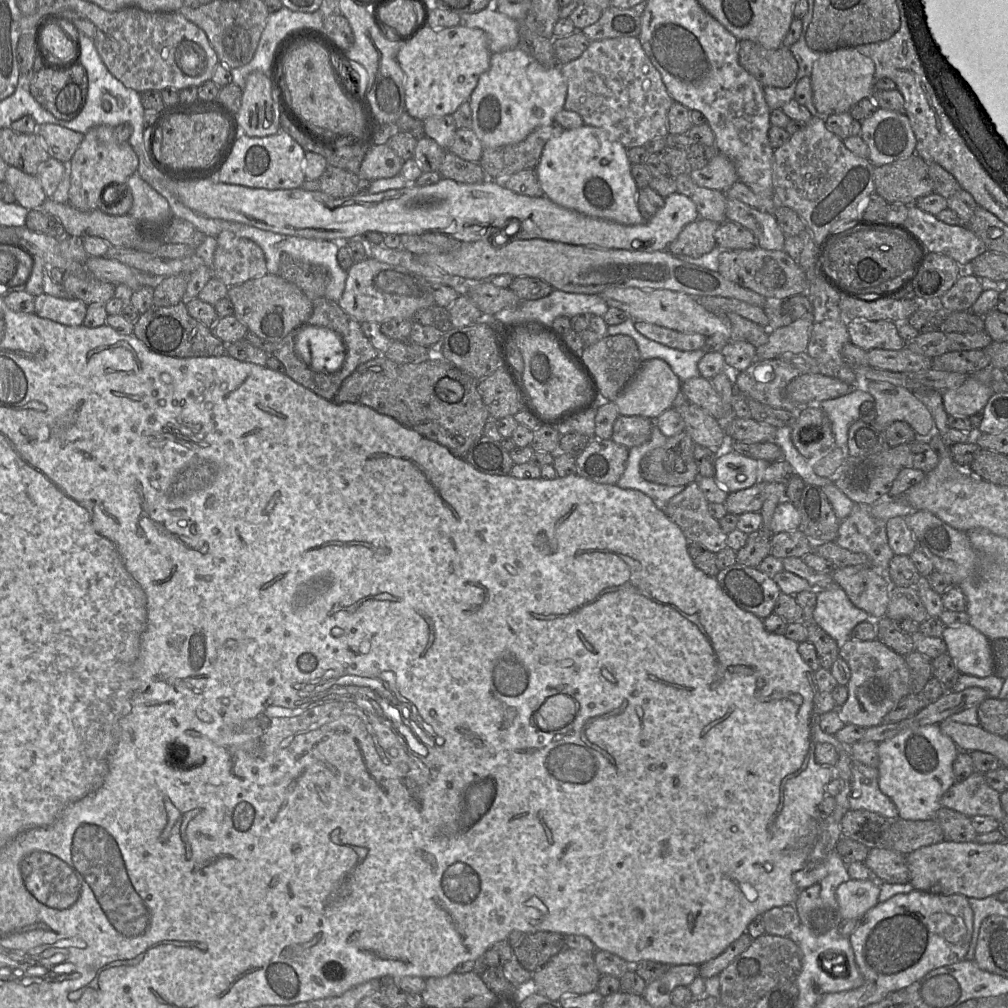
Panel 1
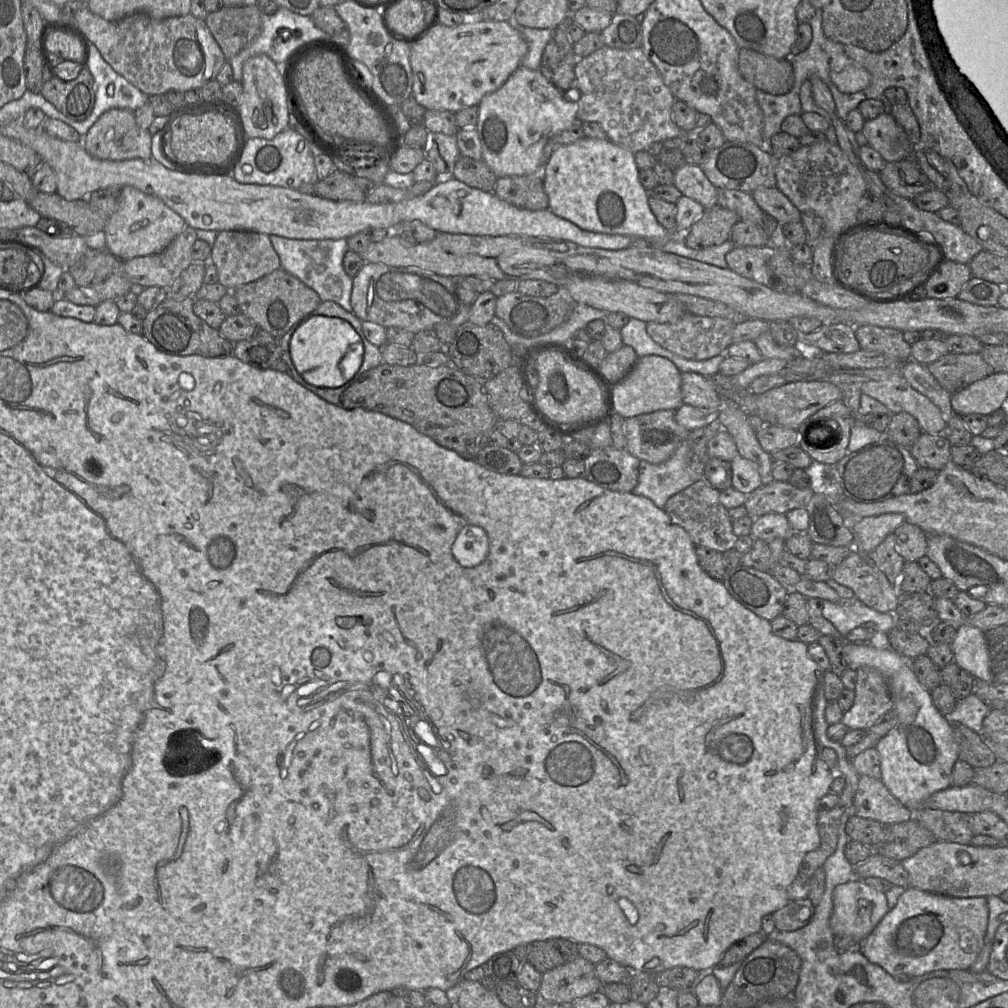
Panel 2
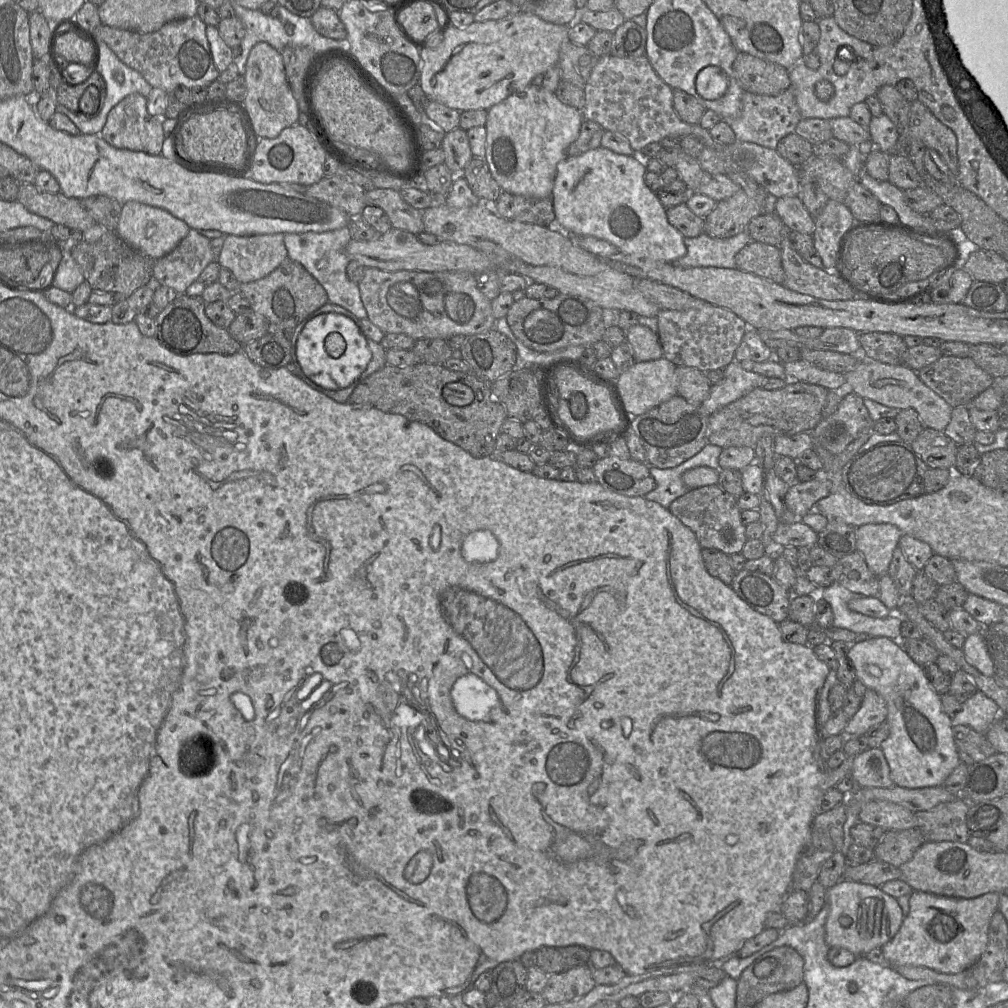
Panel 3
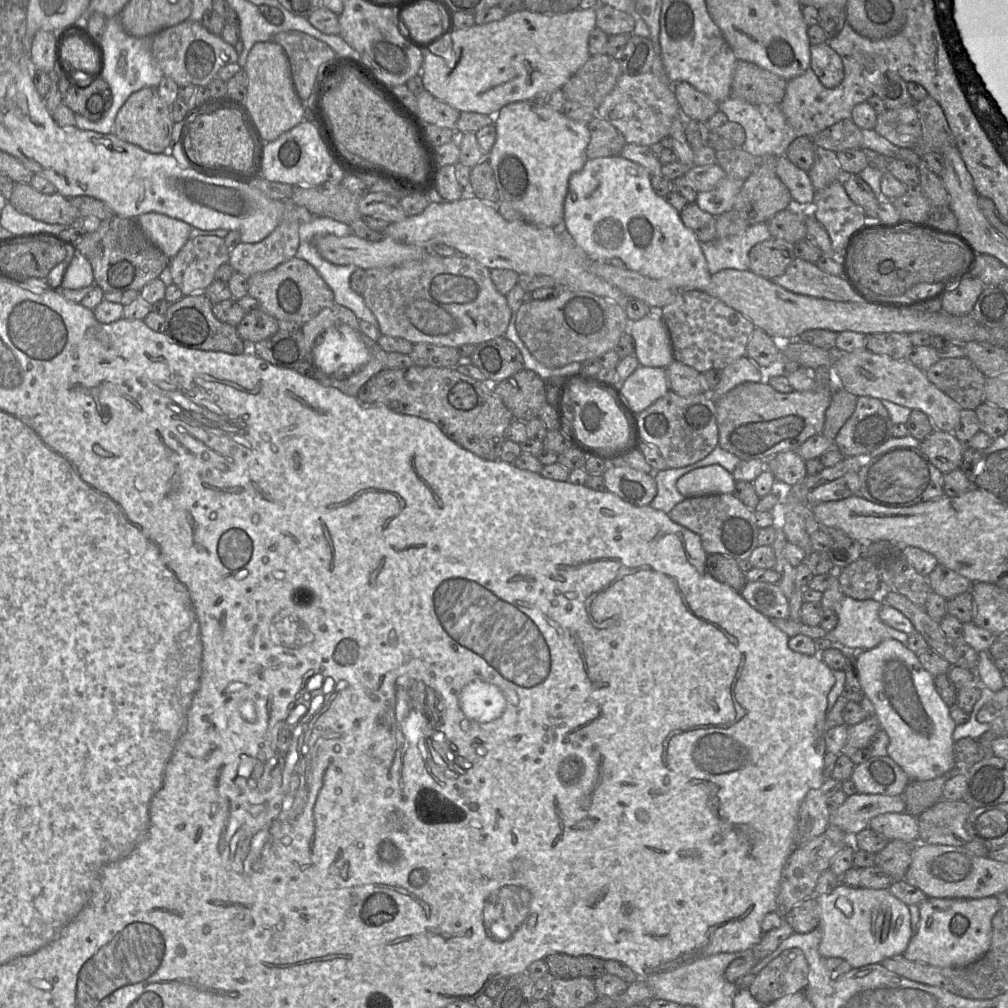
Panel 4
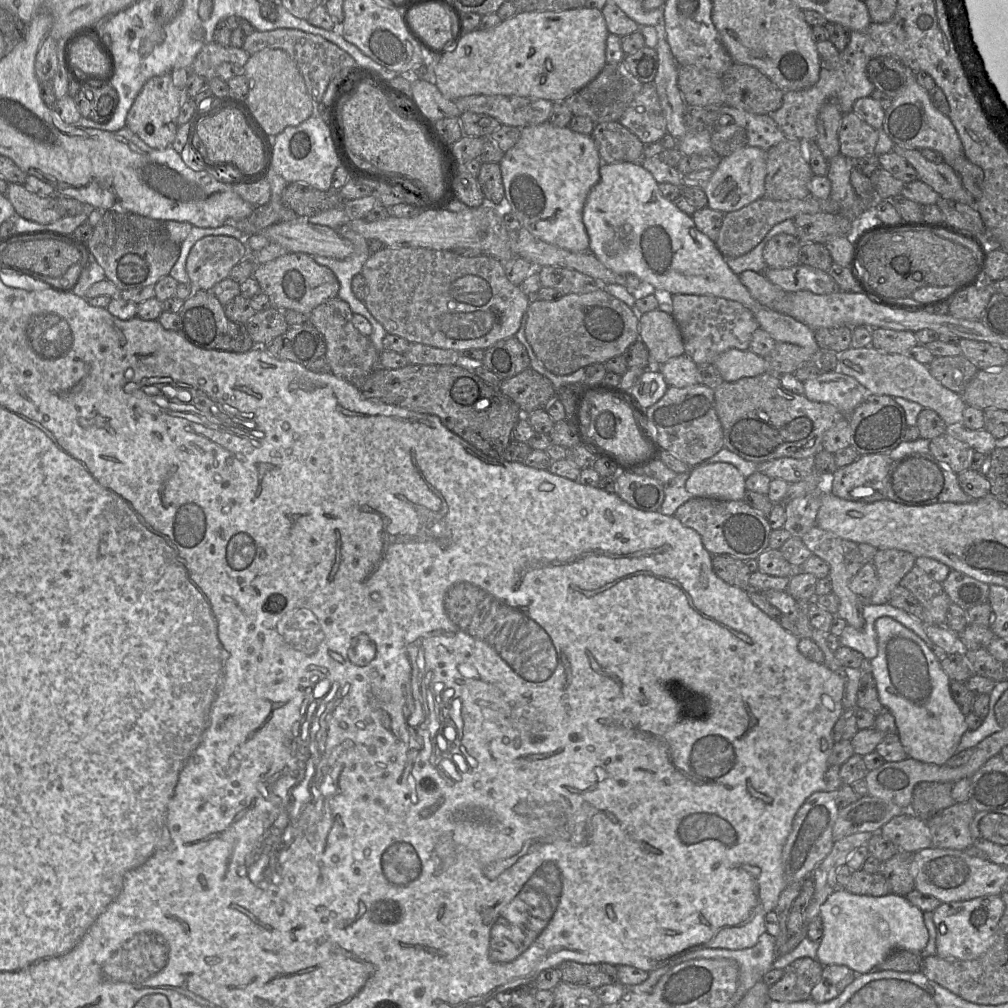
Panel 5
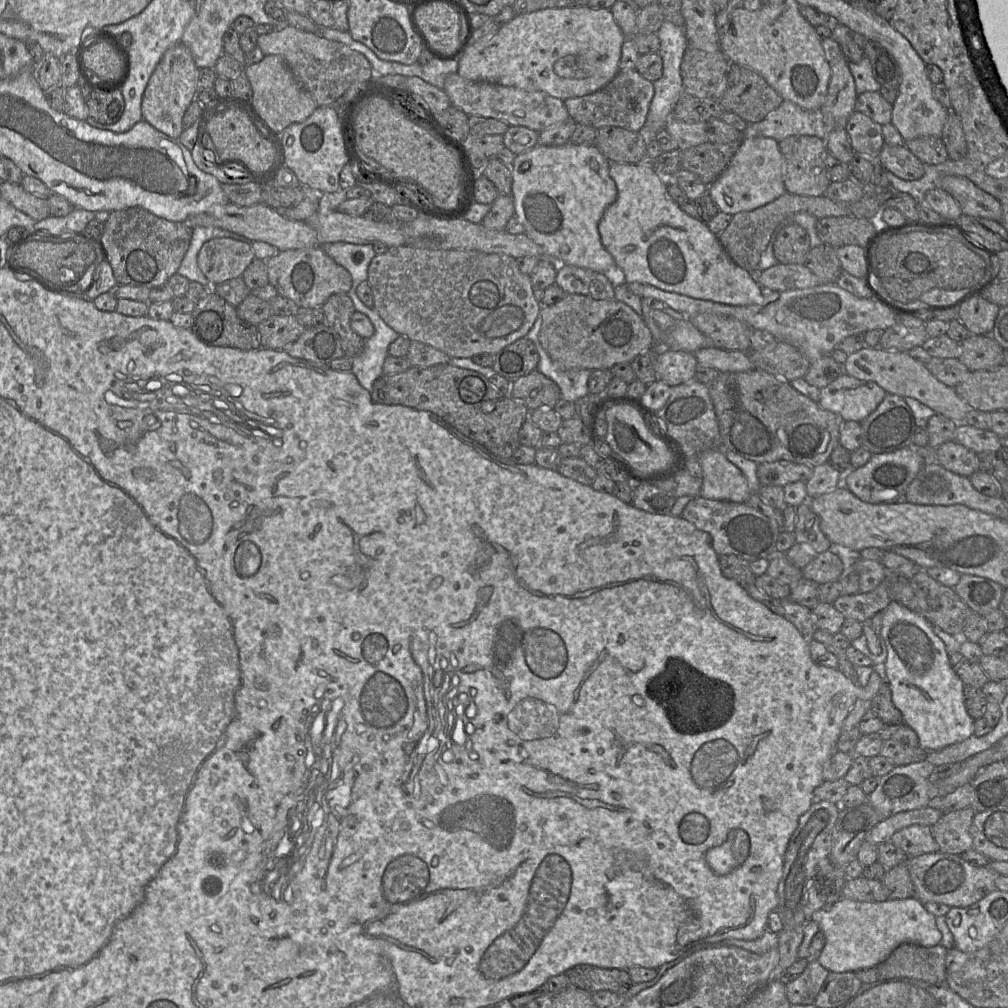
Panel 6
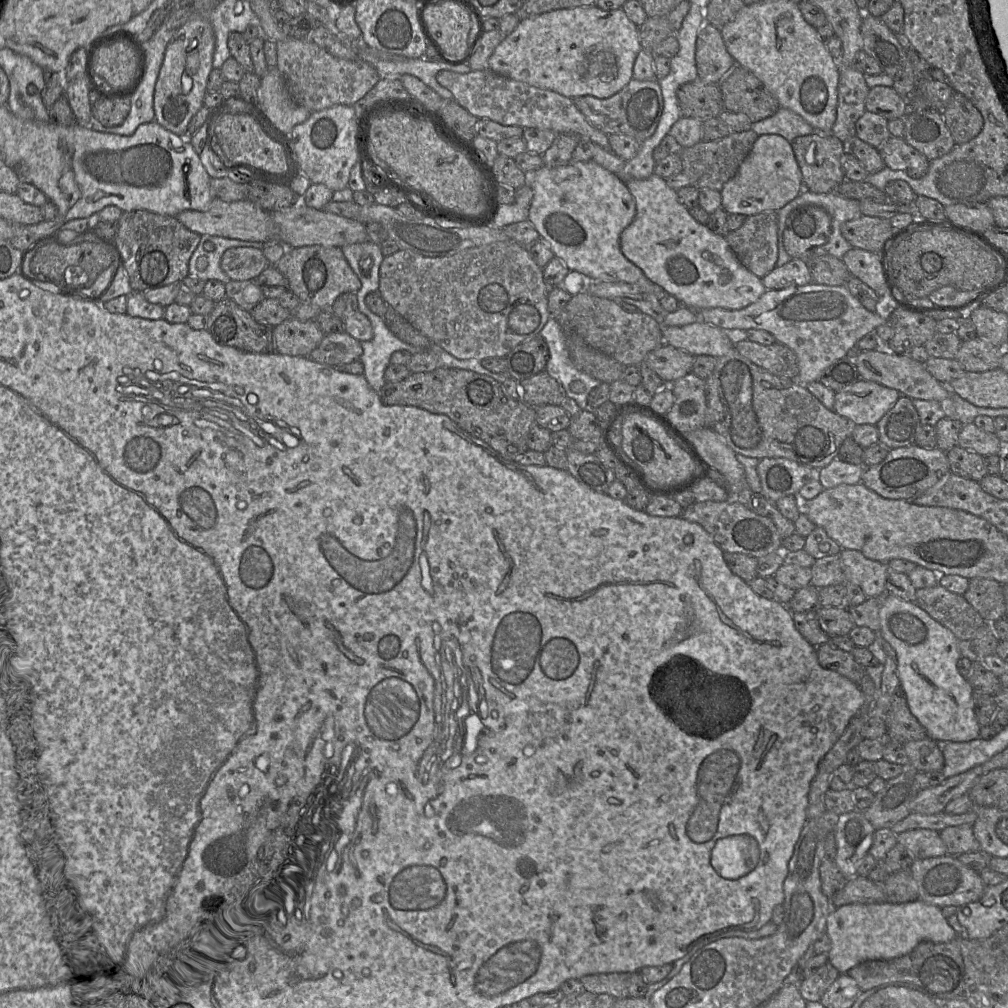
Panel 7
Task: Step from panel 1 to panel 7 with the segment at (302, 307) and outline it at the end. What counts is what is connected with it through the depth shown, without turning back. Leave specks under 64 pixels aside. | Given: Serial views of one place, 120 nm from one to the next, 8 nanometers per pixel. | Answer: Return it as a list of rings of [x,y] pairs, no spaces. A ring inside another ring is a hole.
[[[322,245],[287,248],[284,256],[275,266],[287,279],[288,290],[301,302],[309,302],[320,309],[330,309],[338,296],[344,293],[357,293],[361,282],[346,260],[339,247]]]

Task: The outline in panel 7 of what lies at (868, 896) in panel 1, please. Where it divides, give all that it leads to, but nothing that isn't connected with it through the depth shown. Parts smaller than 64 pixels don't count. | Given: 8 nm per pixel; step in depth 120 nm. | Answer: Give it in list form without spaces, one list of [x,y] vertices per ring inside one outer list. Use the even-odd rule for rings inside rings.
[[[919,899],[893,904],[887,901],[874,904],[847,904],[832,908],[825,934],[831,941],[828,963],[840,974],[866,961],[892,960],[911,952],[920,942],[950,942],[958,935],[948,924],[941,908]]]

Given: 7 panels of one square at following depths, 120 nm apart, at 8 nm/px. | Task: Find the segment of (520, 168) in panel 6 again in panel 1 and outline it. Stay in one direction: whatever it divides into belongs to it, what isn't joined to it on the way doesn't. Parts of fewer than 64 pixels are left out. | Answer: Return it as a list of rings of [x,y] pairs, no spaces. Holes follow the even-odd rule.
[[[518,46],[492,53],[489,68],[481,74],[469,98],[472,110],[471,129],[484,148],[497,148],[518,143],[533,130],[553,123],[555,115],[564,109],[566,95],[567,85],[559,67],[549,68],[541,65],[530,52]]]

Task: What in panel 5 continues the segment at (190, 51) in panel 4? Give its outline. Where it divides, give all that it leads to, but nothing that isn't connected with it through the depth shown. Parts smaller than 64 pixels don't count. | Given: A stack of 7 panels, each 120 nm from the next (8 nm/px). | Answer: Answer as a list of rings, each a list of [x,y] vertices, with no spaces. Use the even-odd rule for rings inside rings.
[[[213,41],[199,51],[190,66],[190,72],[209,80],[216,75],[216,69],[222,63],[231,62],[244,67],[249,57],[250,54],[243,48],[222,46]]]

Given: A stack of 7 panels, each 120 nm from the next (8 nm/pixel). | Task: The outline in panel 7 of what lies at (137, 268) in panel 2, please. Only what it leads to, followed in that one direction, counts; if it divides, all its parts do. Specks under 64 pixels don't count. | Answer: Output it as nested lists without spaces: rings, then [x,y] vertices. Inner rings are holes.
[[[232,247],[223,253],[220,266],[230,280],[242,281],[257,278],[270,263],[261,249]]]

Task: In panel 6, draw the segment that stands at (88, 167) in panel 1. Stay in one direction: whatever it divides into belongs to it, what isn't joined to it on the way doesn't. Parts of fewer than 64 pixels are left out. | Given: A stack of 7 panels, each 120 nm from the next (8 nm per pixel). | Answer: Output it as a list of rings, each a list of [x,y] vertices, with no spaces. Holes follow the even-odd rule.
[[[181,42],[171,46],[156,66],[143,93],[141,102],[143,120],[167,136],[178,139],[184,130],[183,115],[198,94],[198,77],[199,68],[190,50]]]

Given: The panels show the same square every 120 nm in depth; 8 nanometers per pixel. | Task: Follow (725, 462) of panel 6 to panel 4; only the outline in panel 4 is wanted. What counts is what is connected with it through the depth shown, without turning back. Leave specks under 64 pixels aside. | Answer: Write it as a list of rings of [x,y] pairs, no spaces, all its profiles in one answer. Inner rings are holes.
[[[718,464],[694,469],[677,480],[677,489],[686,498],[709,494],[733,493],[735,479]]]

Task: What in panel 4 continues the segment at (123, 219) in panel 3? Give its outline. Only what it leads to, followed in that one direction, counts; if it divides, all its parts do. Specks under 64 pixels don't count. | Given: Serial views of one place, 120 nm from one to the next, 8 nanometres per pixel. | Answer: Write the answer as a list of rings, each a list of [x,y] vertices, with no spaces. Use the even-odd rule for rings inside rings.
[[[146,213],[138,218],[144,232],[169,259],[174,258],[190,239],[193,226],[161,213]]]

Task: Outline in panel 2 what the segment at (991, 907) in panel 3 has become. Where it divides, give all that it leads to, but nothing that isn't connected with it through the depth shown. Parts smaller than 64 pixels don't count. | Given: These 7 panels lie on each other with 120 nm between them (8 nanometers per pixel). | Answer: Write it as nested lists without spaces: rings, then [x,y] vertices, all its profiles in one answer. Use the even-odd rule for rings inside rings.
[[[907,887],[905,888],[904,893],[899,897],[897,904],[888,910],[888,912],[883,916],[883,918],[868,936],[859,942],[858,949],[870,962],[879,965],[897,979],[911,979],[913,977],[917,977],[936,970],[969,969],[983,947],[984,937],[988,926],[988,919],[989,910],[987,898],[985,897],[946,897],[938,894],[928,893],[914,887]]]

